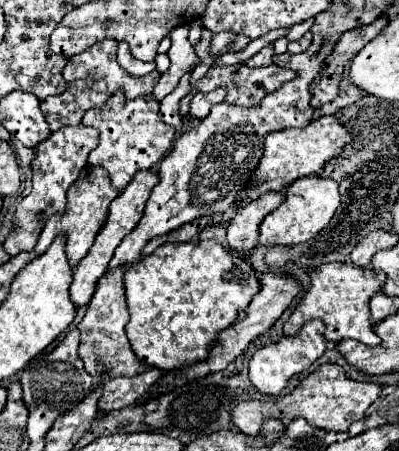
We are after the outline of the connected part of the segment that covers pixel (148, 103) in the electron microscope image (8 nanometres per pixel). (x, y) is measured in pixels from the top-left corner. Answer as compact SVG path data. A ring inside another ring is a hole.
M120 95L120 111L104 107L104 109L90 109L84 115L84 125L96 127L100 131L99 143L88 156L88 164L108 171L112 187L124 189L126 183L134 177L134 173L142 169L156 169L160 161L170 153L174 143L174 129L160 121L158 101L148 97L138 97L128 101Z

